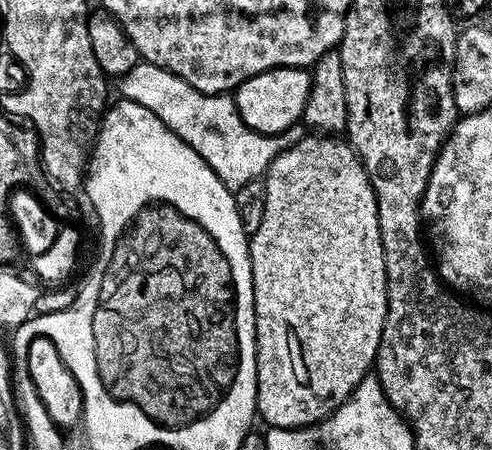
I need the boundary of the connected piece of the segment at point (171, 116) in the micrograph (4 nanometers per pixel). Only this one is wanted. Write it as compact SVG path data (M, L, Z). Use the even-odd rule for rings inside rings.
M143 60L124 74L118 86L127 101L150 109L187 146L194 148L224 182L224 186L233 192L242 184L263 177L277 155L306 136L306 128L300 122L291 126L288 139L285 133L256 133L239 116L235 99L231 95L200 93L181 77Z

